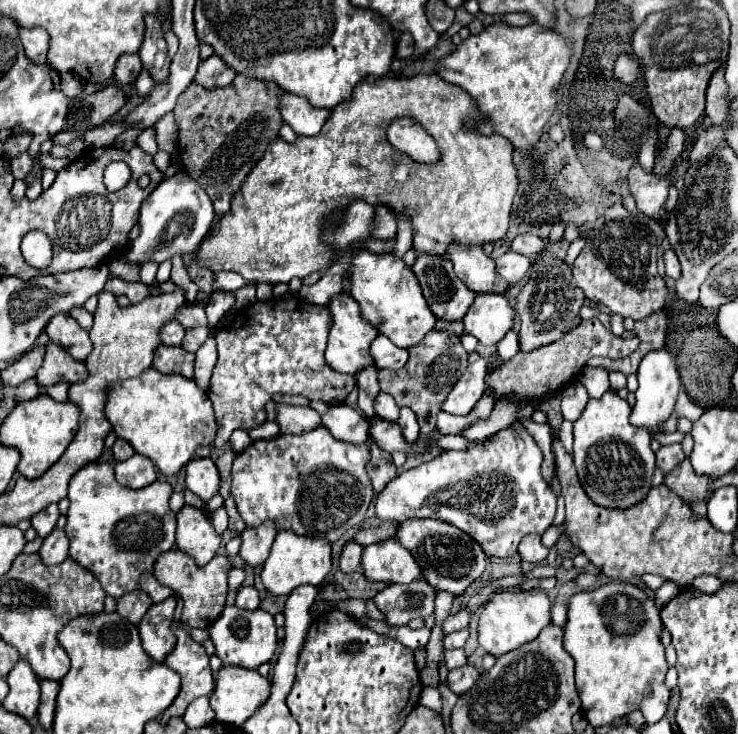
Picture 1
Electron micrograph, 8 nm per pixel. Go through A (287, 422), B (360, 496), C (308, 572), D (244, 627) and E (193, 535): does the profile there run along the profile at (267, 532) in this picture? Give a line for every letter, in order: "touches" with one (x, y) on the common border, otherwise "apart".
A: apart
B: touches (263, 522)
C: touches (270, 548)
D: apart
E: apart

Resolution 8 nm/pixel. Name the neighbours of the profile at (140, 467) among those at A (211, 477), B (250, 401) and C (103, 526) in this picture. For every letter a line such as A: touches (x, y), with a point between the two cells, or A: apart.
A: apart
B: apart
C: touches (127, 486)

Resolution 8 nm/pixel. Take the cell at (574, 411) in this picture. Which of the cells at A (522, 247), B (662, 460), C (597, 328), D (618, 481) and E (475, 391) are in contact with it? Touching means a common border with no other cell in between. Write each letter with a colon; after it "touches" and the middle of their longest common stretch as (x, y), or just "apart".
A: apart
B: apart
C: touches (568, 383)
D: touches (582, 411)
E: apart

